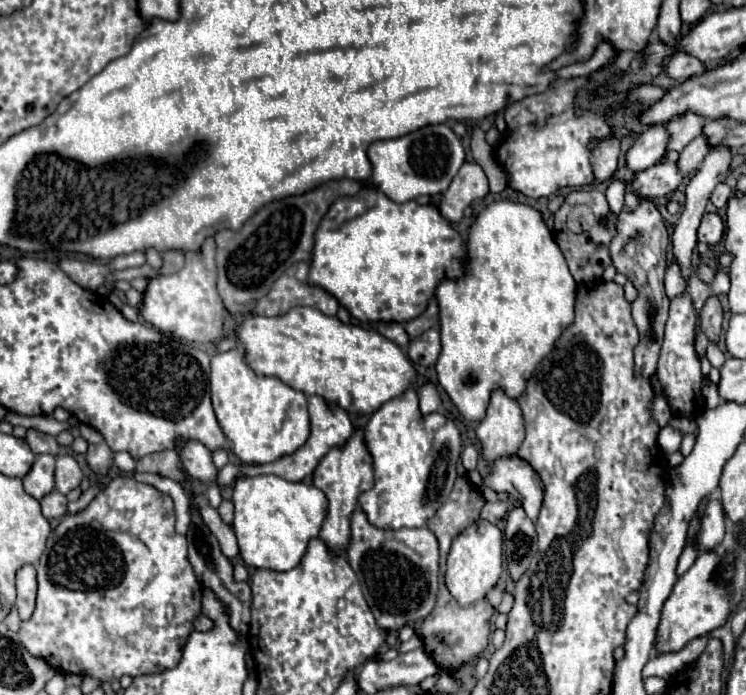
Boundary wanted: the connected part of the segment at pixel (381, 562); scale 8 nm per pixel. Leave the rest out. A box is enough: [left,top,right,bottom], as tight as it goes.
[347,508,439,630]

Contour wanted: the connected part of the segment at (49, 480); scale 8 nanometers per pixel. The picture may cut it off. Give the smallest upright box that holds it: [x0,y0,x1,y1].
[23,454,55,500]

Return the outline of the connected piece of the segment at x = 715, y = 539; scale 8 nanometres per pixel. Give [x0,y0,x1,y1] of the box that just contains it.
[699,498,725,550]

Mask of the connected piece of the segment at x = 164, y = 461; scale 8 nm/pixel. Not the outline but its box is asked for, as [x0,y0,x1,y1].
[137,450,183,482]

